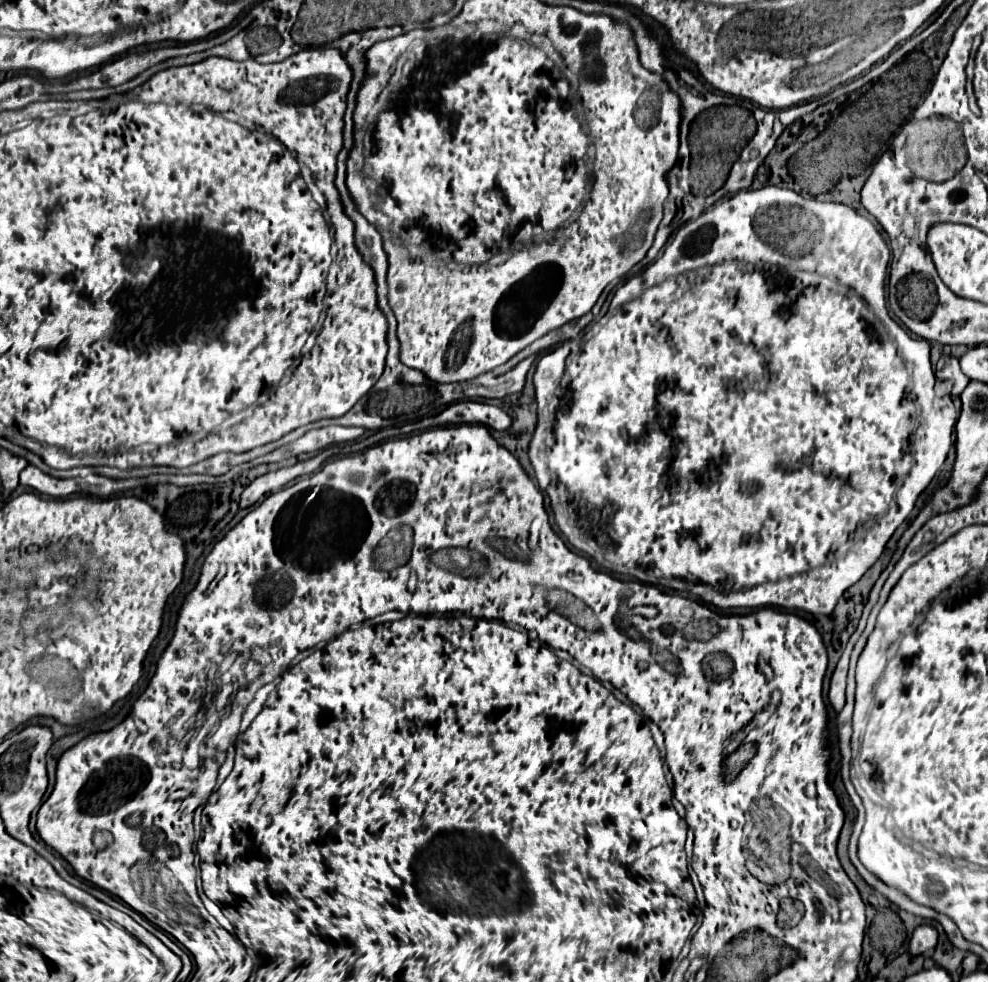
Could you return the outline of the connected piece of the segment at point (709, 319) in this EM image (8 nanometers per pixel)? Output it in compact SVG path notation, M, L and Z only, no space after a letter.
M765 185L765 187L763 186L759 190L741 190L733 198L721 200L721 204L717 204L711 210L703 212L697 220L687 222L673 236L673 240L665 246L663 254L647 268L649 274L643 272L643 274L631 278L631 280L628 280L617 289L610 303L610 310L608 309L608 311L613 311L611 318L600 319L591 324L581 334L582 336L577 339L561 342L553 350L541 354L541 358L537 362L537 368L535 368L535 374L533 374L535 400L537 400L537 428L535 428L533 440L529 444L529 460L531 460L531 466L535 470L539 488L545 490L549 500L551 500L551 510L555 514L555 522L557 522L559 530L567 536L569 544L575 550L591 556L601 568L605 568L609 572L615 572L615 574L637 578L637 580L641 580L645 584L653 584L653 586L661 586L661 588L687 590L687 592L693 592L697 584L703 584L703 586L707 586L707 604L713 604L715 608L721 608L721 610L727 610L727 608L785 608L789 612L801 610L801 612L809 612L809 614L831 614L835 604L837 604L837 600L843 596L843 592L849 586L853 586L877 562L877 558L881 556L887 540L901 526L901 522L909 516L909 512L915 506L917 496L927 488L927 484L931 482L935 472L945 462L947 452L951 448L951 432L953 432L953 426L955 426L955 422L959 418L959 412L957 412L953 400L949 396L937 398L935 392L933 392L935 374L933 374L931 360L929 360L931 344L927 340L911 338L904 328L899 326L899 324L895 324L895 321L887 312L887 306L885 306L885 284L883 284L885 282L885 274L887 274L887 264L889 264L889 248L887 248L883 236L877 232L877 228L867 218L859 216L853 208L849 208L845 204L815 200L815 197L803 196L793 190L779 186Z

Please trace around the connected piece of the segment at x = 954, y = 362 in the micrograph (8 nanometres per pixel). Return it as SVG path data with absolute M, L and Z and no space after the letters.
M941 356L939 362L937 362L937 378L939 380L953 380L953 396L959 396L965 386L969 384L969 378L961 372L961 366L959 366L959 360L953 358L953 356Z

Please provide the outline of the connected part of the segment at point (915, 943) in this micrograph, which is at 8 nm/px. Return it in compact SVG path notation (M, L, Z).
M923 924L913 932L913 936L909 940L909 954L919 956L919 954L935 948L935 944L937 944L937 930L933 926Z

